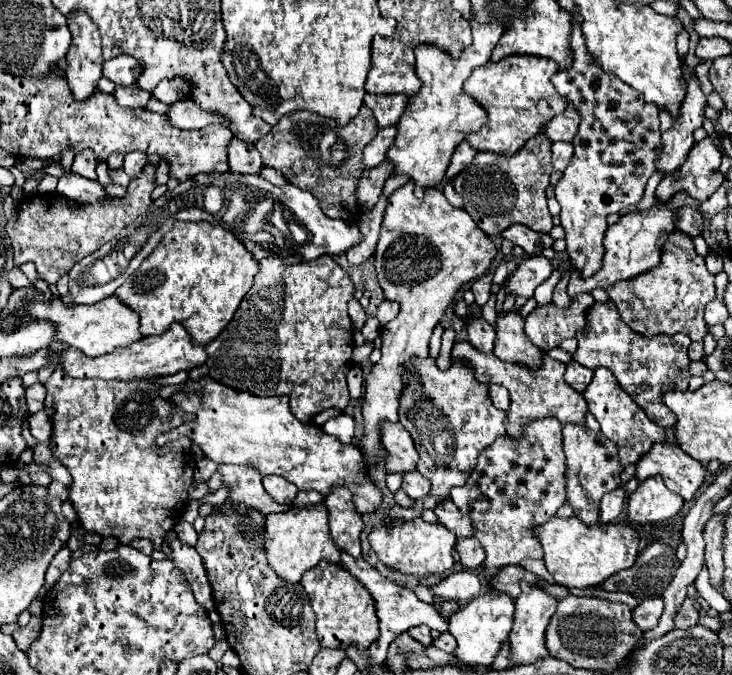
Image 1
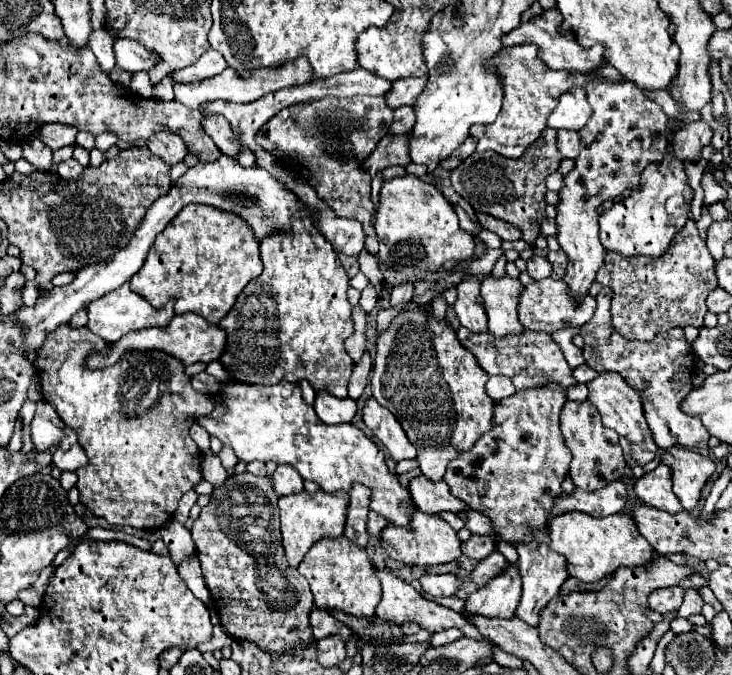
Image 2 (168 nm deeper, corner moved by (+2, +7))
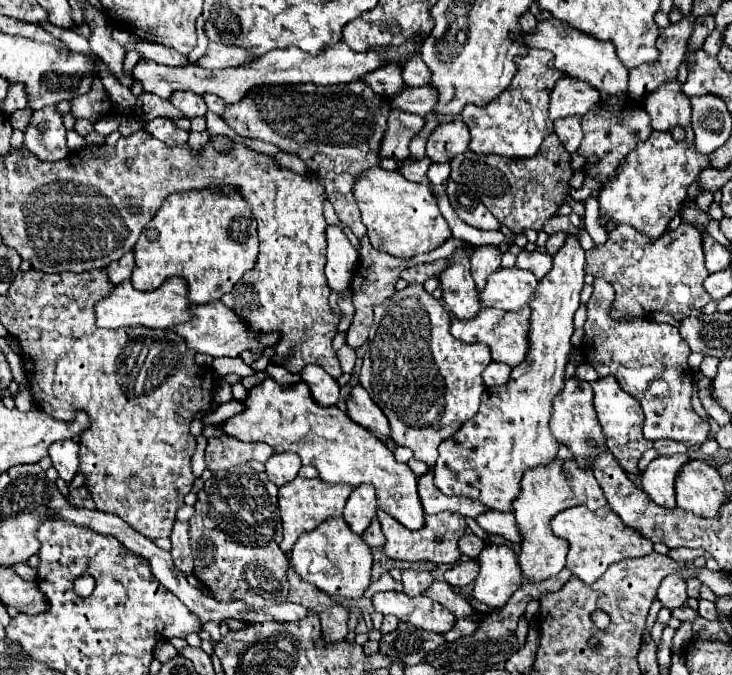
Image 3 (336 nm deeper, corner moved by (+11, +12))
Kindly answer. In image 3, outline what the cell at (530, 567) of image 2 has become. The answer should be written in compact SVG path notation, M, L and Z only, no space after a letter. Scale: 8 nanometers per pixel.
M552 460L552 464L546 464L544 468L532 468L524 472L522 476L522 490L520 496L514 500L512 508L516 514L516 522L520 526L520 532L524 536L522 552L518 556L518 564L522 570L522 576L526 582L540 582L550 576L556 576L566 566L566 556L569 543L566 539L554 536L550 532L550 520L572 506L586 504L588 508L602 508L606 506L606 498L592 476L590 468L580 468L576 460Z

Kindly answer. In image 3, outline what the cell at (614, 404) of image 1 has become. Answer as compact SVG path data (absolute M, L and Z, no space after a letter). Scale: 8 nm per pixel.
M614 376L600 378L600 380L592 382L592 390L594 390L594 410L598 414L598 422L602 426L604 436L606 436L608 450L614 454L614 458L618 460L618 464L624 468L626 474L636 476L638 474L638 460L654 444L642 436L644 412L640 408L640 402L636 398L632 398L630 394L626 394L624 390L620 390Z

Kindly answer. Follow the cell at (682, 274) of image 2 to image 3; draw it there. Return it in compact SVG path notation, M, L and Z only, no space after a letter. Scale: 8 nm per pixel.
M620 224L608 232L604 246L594 246L586 252L586 274L604 278L616 290L616 320L624 316L650 318L654 312L666 312L674 320L702 314L704 304L710 300L702 286L708 270L704 266L702 234L680 224L674 232L666 232L656 240L648 240L636 228Z

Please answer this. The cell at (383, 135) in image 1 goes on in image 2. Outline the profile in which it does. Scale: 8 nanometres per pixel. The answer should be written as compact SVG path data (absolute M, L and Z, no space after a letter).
M409 105L399 107L395 111L393 125L389 127L389 135L393 135L393 133L409 133L411 127L413 127L413 107L409 107Z

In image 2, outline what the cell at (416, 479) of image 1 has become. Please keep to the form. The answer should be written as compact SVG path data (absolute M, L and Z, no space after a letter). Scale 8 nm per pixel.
M417 475L409 483L411 497L419 511L423 513L439 513L439 511L463 511L469 509L461 499L453 497L445 481L431 481L425 475Z

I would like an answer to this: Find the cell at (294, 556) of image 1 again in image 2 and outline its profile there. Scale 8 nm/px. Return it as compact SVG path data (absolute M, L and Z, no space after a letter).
M315 491L315 493L295 493L295 495L285 495L279 497L279 515L281 515L281 535L283 535L283 549L285 557L291 567L297 567L303 559L303 555L323 537L341 537L343 527L345 527L345 509L347 509L347 493L337 491L337 493L325 493L325 491Z

